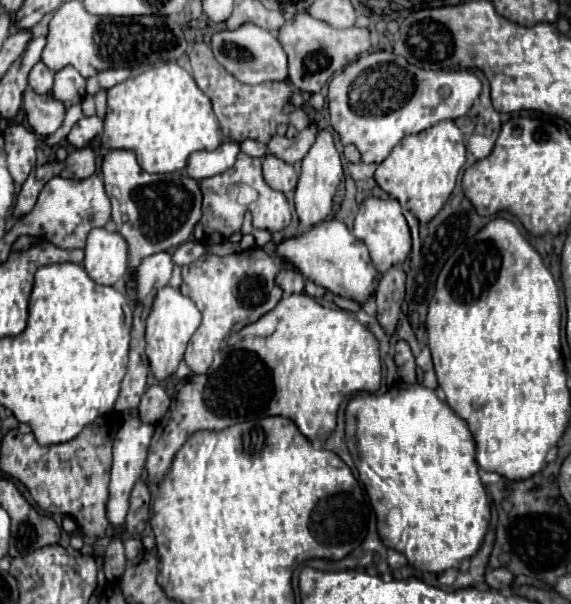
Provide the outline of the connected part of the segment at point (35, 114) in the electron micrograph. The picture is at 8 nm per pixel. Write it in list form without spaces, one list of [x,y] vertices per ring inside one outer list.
[[[28,87],[22,97],[24,97],[22,107],[26,111],[26,119],[38,135],[52,135],[58,129],[58,125],[62,125],[66,109],[52,95],[50,97],[38,95]]]

